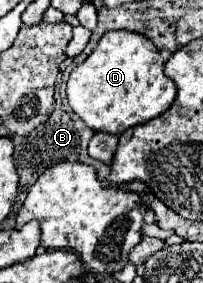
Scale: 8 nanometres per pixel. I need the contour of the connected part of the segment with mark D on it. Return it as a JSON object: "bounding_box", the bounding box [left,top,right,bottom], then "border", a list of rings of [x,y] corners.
{"bounding_box":[67,31,175,135],"border":[[[107,31],[89,57],[79,63],[67,83],[67,99],[87,127],[99,133],[121,135],[139,123],[165,113],[175,101],[175,83],[163,73],[163,57],[141,33]]]}

